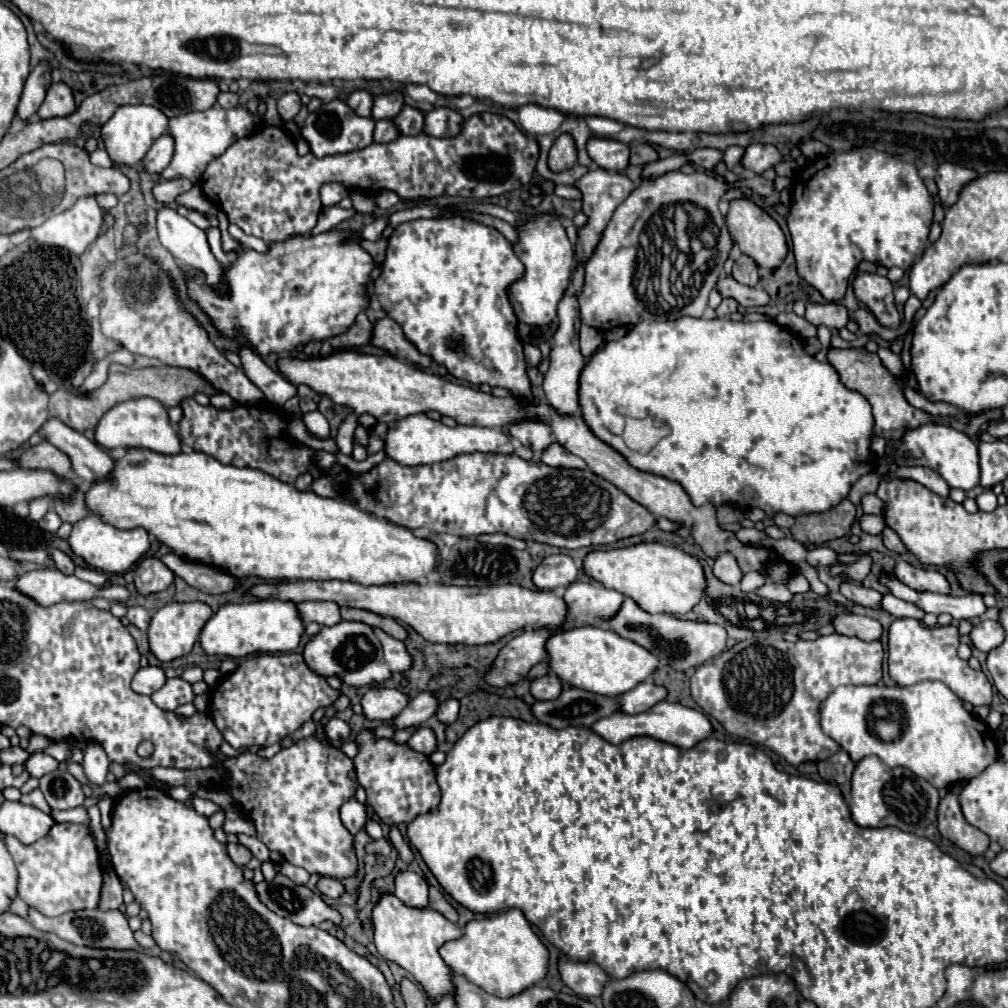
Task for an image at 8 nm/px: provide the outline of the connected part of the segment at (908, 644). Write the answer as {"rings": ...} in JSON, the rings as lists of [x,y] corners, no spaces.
{"rings":[[[895,619],[889,627],[889,675],[899,687],[915,685],[919,681],[935,679],[951,687],[959,699],[973,705],[989,705],[993,687],[983,671],[975,671],[967,661],[959,659],[959,633],[955,625],[927,627],[917,619]]]}

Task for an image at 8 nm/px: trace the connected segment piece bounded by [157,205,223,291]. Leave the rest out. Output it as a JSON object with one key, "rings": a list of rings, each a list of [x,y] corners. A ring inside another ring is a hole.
{"rings":[[[163,205],[157,211],[157,231],[159,231],[159,239],[161,243],[187,267],[195,267],[197,271],[203,271],[207,275],[207,283],[211,283],[211,287],[215,287],[217,291],[223,291],[223,269],[221,263],[213,257],[207,237],[203,233],[203,229],[199,229],[197,225],[193,225],[187,217],[179,215],[173,207]]]}

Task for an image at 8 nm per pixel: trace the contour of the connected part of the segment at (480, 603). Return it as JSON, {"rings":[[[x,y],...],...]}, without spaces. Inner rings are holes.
{"rings":[[[279,581],[253,585],[247,595],[257,599],[279,599],[291,603],[303,601],[335,601],[341,607],[367,609],[371,613],[391,617],[413,627],[423,639],[433,643],[495,643],[515,629],[559,627],[567,615],[567,605],[553,591],[529,591],[519,585],[497,587],[451,587],[435,581],[409,583],[407,587],[361,585],[353,581]]]}

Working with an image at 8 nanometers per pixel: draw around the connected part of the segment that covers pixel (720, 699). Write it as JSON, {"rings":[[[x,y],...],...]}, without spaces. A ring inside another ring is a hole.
{"rings":[[[839,633],[825,635],[825,637],[819,637],[819,639],[815,639],[815,641],[797,641],[797,643],[789,643],[789,641],[785,641],[785,639],[775,639],[775,641],[769,641],[769,643],[759,643],[759,641],[747,641],[747,639],[745,639],[745,641],[737,643],[737,645],[733,645],[731,649],[723,651],[721,655],[717,655],[715,659],[703,663],[703,665],[695,671],[695,675],[691,677],[691,697],[695,699],[695,703],[697,703],[709,717],[717,719],[717,721],[725,727],[727,733],[731,733],[731,735],[735,735],[735,737],[749,739],[749,741],[759,743],[759,745],[763,745],[763,747],[769,747],[773,753],[785,757],[785,761],[787,761],[789,765],[795,765],[795,767],[797,767],[797,765],[801,765],[801,763],[805,763],[805,761],[825,761],[825,759],[829,759],[833,753],[837,753],[839,745],[837,745],[831,737],[823,735],[823,731],[821,731],[821,725],[819,725],[819,703],[821,703],[827,695],[831,695],[831,691],[835,691],[835,689],[841,687],[841,685],[875,685],[875,683],[879,683],[879,681],[881,681],[881,661],[883,661],[883,658],[884,649],[881,647],[879,641],[867,643],[867,641],[861,641],[861,639],[857,639],[857,637],[847,637],[847,635],[839,635]]]}

